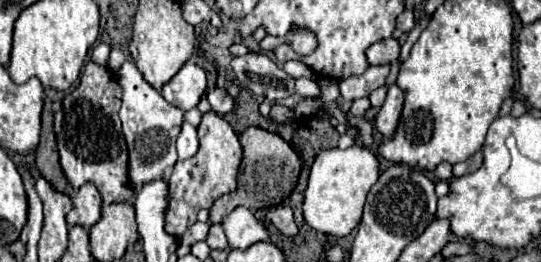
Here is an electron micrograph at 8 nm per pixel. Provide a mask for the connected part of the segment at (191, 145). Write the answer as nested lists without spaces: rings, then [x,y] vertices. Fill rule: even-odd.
[[[183,121],[179,139],[177,139],[177,153],[179,153],[179,161],[185,161],[189,157],[193,157],[199,149],[199,139],[197,139],[197,129],[191,127],[187,121]]]

